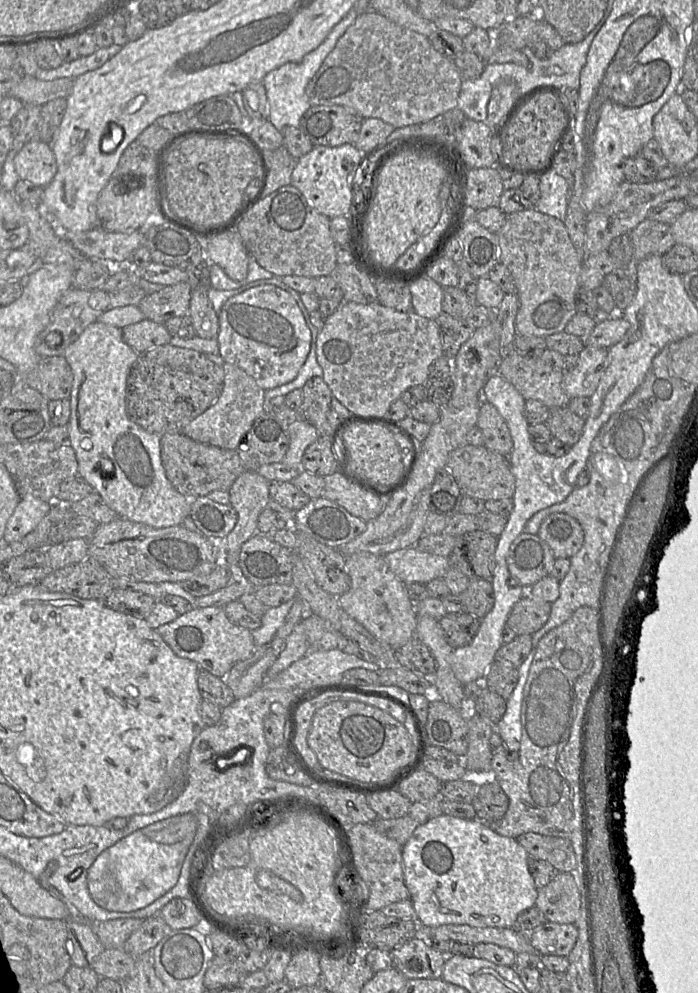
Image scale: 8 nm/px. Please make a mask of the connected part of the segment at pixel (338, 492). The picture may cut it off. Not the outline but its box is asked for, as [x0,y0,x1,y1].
[322,471,385,522]

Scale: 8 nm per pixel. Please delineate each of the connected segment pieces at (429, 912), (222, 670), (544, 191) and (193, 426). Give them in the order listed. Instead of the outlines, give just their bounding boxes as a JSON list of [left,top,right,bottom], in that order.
[[402,814,538,928],[155,607,255,679],[535,169,571,222],[181,363,265,450]]

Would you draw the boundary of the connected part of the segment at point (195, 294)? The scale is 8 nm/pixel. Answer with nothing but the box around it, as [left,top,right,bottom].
[188,288,219,339]

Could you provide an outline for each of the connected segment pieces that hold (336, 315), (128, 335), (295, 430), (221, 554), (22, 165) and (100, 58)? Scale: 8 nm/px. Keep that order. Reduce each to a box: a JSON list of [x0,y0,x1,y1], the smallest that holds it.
[[316,301,443,416],[121,318,171,353],[281,417,320,467],[216,471,270,569],[14,139,57,188],[35,44,123,81]]

